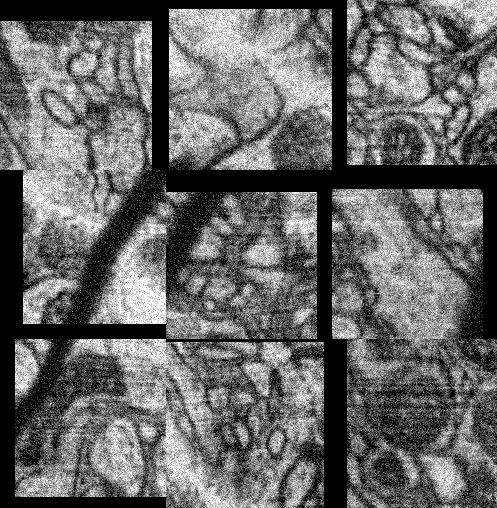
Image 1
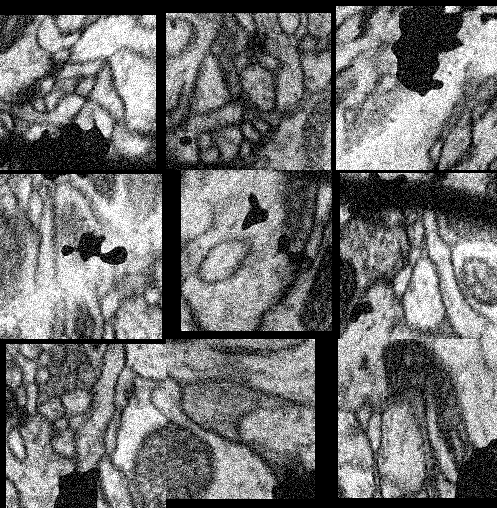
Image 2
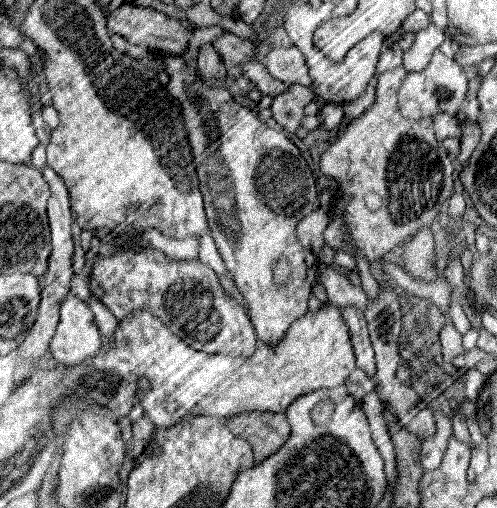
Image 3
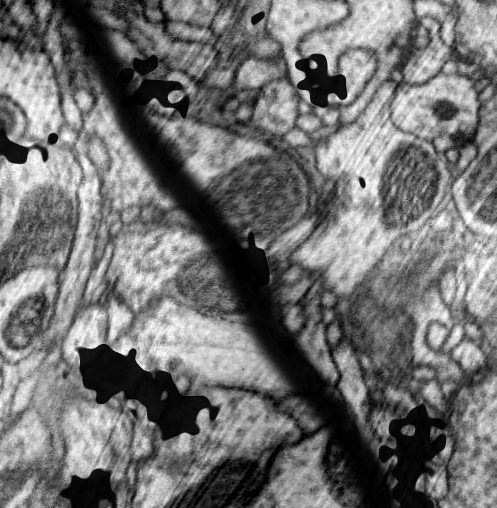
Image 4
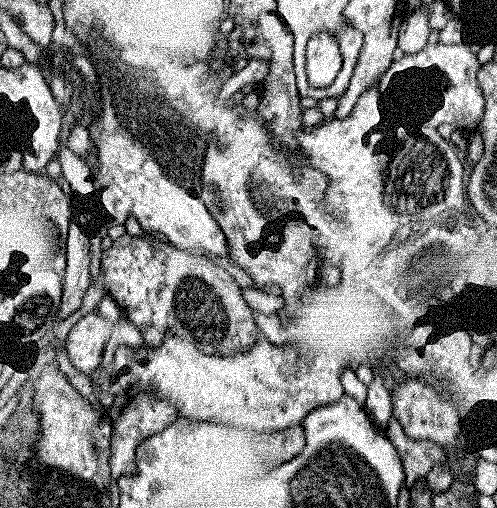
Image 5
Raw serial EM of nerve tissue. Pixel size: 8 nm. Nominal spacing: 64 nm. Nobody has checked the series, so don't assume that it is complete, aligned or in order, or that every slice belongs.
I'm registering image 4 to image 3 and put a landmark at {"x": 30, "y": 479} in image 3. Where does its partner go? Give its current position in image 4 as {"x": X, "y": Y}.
{"x": 37, "y": 483}

